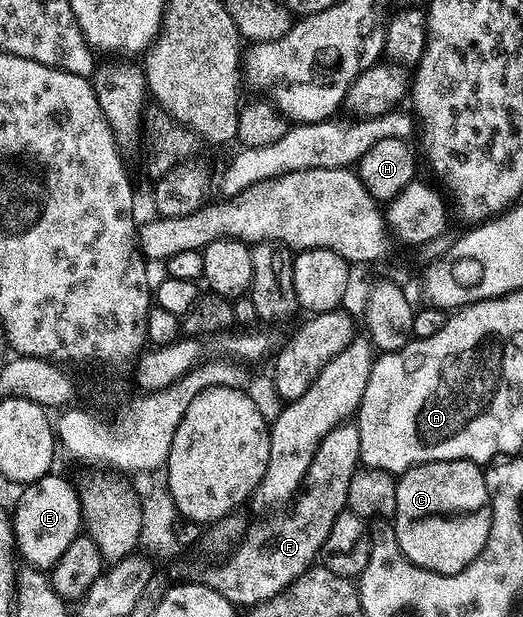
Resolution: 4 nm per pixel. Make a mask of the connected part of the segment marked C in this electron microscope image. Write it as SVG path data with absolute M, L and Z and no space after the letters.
M468 459L417 463L396 479L396 543L401 555L422 569L443 575L466 569L482 553L491 520L481 464Z

